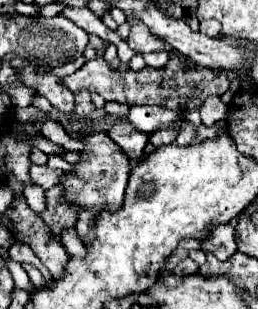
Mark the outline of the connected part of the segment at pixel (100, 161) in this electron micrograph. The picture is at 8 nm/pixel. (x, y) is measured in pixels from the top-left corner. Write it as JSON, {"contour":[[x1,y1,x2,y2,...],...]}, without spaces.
{"contour":[[91,133,83,137,83,143,87,145,87,149,81,153,81,161,75,165,75,173,67,173,61,179,61,185,67,187,67,195,63,199,67,203,77,203,79,209,91,209,93,215,97,215,103,207,109,211,119,211,131,171,129,157,117,143,113,143,107,133]]}

